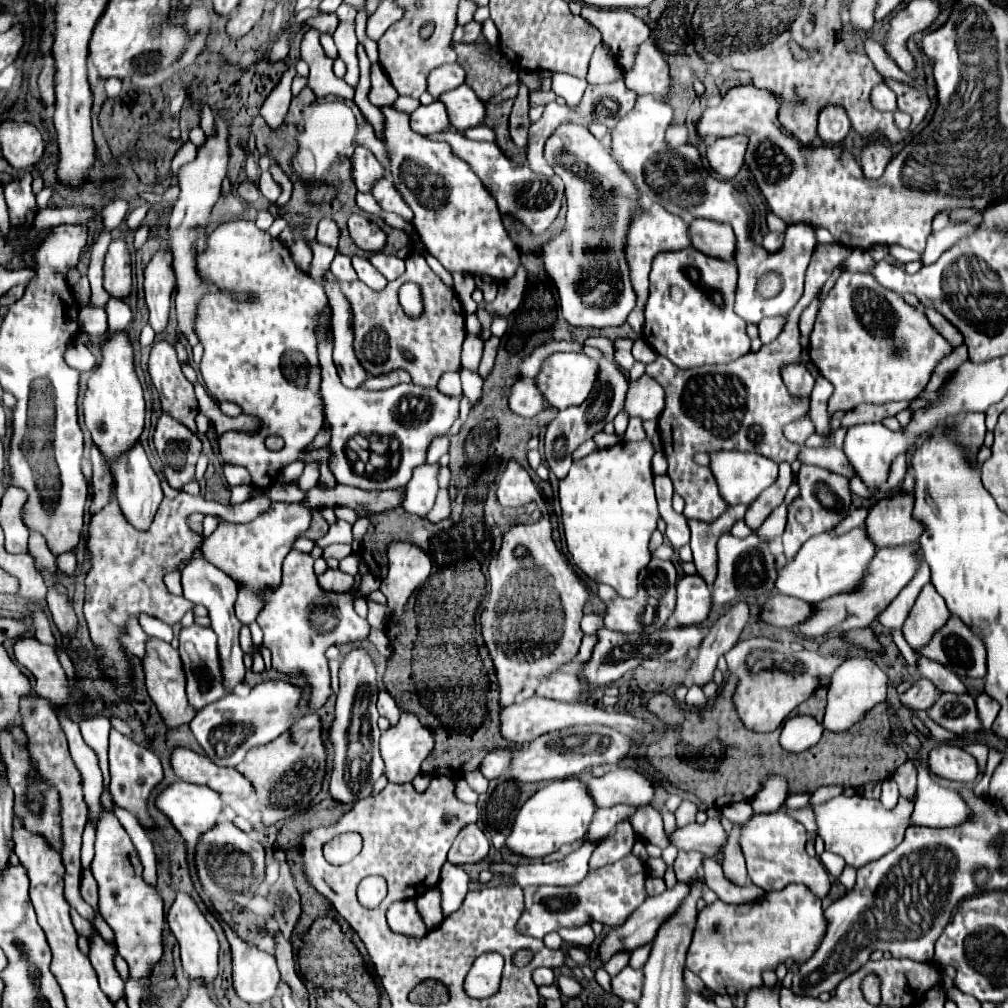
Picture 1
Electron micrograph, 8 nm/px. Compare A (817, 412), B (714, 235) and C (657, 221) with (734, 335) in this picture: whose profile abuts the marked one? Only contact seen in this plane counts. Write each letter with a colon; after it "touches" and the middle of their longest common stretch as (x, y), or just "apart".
A: apart
B: touches (709, 254)
C: touches (648, 279)

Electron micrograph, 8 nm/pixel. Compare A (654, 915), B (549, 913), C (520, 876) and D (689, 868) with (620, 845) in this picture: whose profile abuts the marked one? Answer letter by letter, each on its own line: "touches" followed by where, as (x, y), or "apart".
A: apart
B: touches (611, 862)
C: touches (591, 855)
D: apart

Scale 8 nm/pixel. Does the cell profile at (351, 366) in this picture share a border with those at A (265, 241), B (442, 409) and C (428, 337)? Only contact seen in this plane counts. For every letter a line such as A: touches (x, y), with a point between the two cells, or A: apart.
A: touches (329, 306)
B: touches (337, 369)
C: touches (353, 330)

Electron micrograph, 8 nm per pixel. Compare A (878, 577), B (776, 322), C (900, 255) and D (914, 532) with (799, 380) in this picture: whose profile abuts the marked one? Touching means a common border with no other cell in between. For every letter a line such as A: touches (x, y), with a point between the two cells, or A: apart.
A: apart
B: apart
C: apart
D: apart

